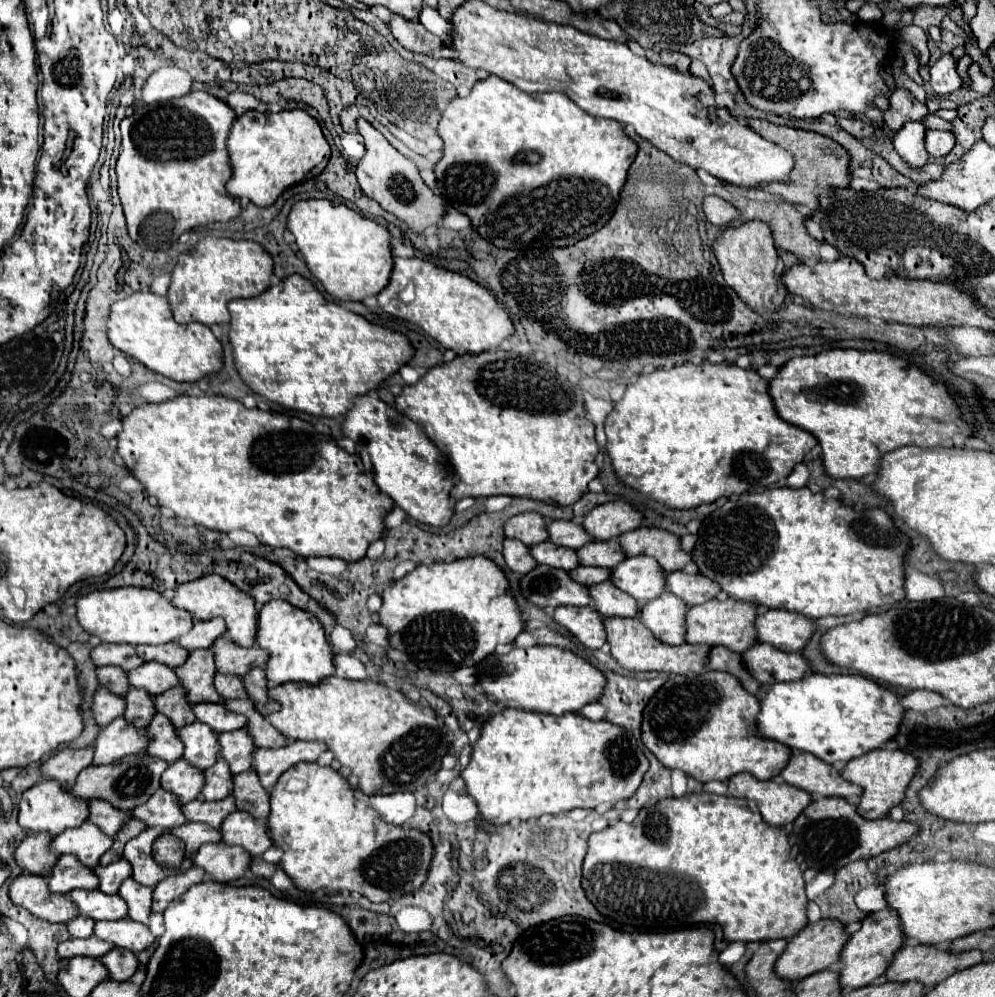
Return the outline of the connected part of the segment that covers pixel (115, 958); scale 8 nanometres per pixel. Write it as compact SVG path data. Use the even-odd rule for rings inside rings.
M120 947L106 953L102 957L102 963L108 967L110 979L114 979L114 981L128 981L138 969L136 953L128 951L128 949L120 949Z

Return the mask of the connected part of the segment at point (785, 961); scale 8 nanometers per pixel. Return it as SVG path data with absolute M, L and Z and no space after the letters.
M820 919L816 923L808 923L796 937L790 939L786 951L778 957L776 973L780 977L790 979L790 981L798 981L798 979L808 977L810 973L824 971L824 969L828 969L832 963L836 963L840 959L842 947L846 945L848 937L850 935L846 933L846 927L836 919Z

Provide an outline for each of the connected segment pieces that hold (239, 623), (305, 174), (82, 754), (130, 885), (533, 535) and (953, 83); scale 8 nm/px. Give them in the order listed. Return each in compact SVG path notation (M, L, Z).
M204 575L200 579L188 581L182 587L176 589L176 597L172 603L180 609L186 609L194 615L194 619L214 619L222 617L226 621L226 637L230 637L234 643L242 647L252 647L256 641L256 631L258 631L258 611L256 611L256 601L254 597L242 593L236 585L232 585L228 579L220 575Z
M246 111L240 115L228 137L228 153L232 161L232 177L226 191L232 197L248 197L258 207L270 207L284 189L316 177L330 159L330 145L322 135L316 119L304 111L280 111L262 115Z
M94 747L62 749L42 765L42 773L48 779L58 779L62 787L70 789L76 783L78 773L92 765L92 757L94 757Z
M132 877L126 879L120 887L120 897L128 903L128 917L140 923L148 923L150 911L152 911L152 889L136 883Z
M520 513L506 521L506 537L518 539L524 545L536 545L548 539L546 519L540 513Z
M944 53L932 67L930 67L930 83L928 83L928 91L932 95L948 95L954 93L956 89L962 87L962 79L956 71L956 61L952 57L952 53Z

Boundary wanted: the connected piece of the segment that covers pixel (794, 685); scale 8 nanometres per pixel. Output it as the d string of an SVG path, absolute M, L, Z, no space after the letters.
M808 673L800 681L774 683L758 715L758 733L798 751L808 751L826 763L848 763L890 741L902 723L900 697L864 675Z

